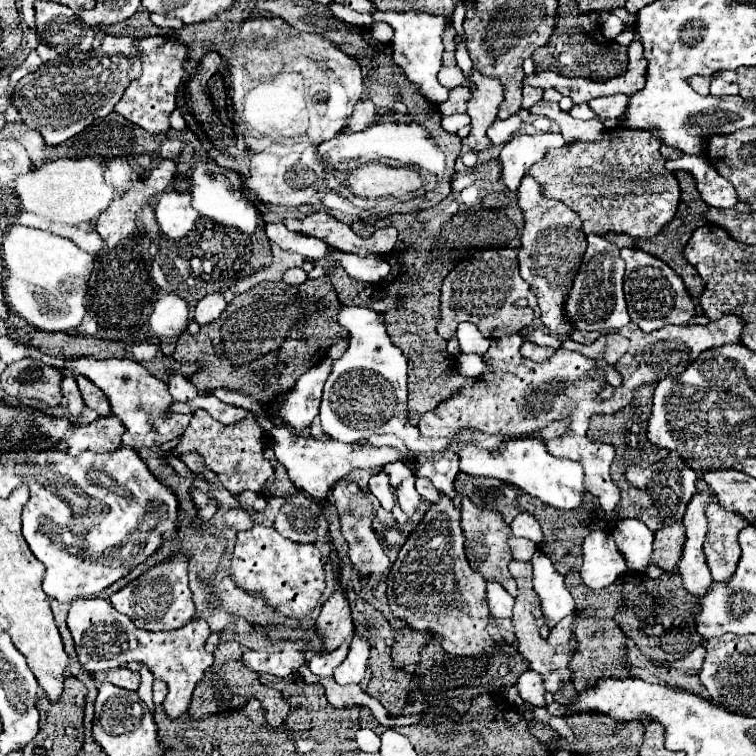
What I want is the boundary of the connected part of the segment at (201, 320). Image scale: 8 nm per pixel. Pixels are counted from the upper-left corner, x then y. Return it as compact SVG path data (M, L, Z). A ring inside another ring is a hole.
M221 293L205 295L195 307L195 319L199 325L207 325L207 323L215 321L223 313L225 307L227 307L227 301L223 299Z

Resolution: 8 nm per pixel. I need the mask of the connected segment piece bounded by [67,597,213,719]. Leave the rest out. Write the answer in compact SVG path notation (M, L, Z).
M77 599L71 603L67 625L71 637L75 641L75 651L81 667L89 673L107 671L113 667L123 667L129 661L147 663L153 671L155 679L163 679L169 685L169 693L165 697L165 713L173 719L183 715L189 709L191 693L197 681L205 675L205 671L213 665L213 655L207 653L205 641L209 637L209 625L199 621L189 621L185 627L167 631L167 633L151 633L137 629L127 615L121 615L113 609L107 599Z

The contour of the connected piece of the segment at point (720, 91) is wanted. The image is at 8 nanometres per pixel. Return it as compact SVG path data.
M731 70L717 72L710 85L710 94L714 96L737 95L737 73Z

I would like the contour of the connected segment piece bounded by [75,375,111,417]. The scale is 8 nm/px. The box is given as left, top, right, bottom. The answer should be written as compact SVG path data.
M77 375L77 385L81 389L81 395L83 395L83 401L89 409L93 409L99 417L109 417L111 415L111 405L107 401L107 395L93 383L93 381L87 381L87 377L83 375Z

